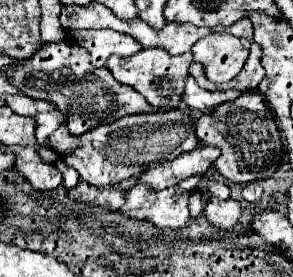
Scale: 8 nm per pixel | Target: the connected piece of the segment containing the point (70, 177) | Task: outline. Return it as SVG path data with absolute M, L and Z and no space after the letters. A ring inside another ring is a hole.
M58 159L56 163L54 163L60 171L62 171L62 175L64 175L64 185L66 185L66 189L72 189L76 183L78 183L78 173L76 173L76 169L72 169L72 167L68 167L68 165L64 165L64 161L62 159Z

